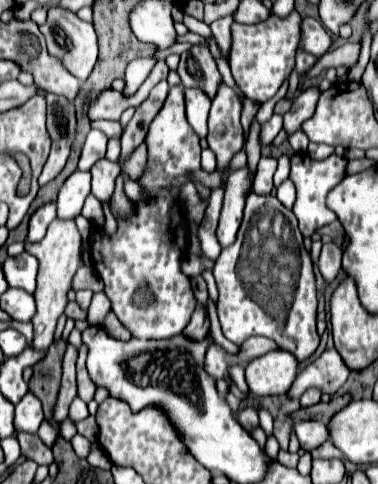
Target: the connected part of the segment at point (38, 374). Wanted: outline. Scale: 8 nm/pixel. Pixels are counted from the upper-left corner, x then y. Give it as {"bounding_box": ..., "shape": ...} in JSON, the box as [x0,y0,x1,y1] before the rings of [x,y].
{"bounding_box":[29,340,67,428],"shape":[[[63,340],[53,342],[47,356],[39,364],[35,364],[33,376],[29,380],[29,392],[33,392],[41,400],[45,420],[55,428],[59,428],[59,422],[53,418],[53,410],[61,386],[61,358],[65,354],[65,346],[67,344]]]}

